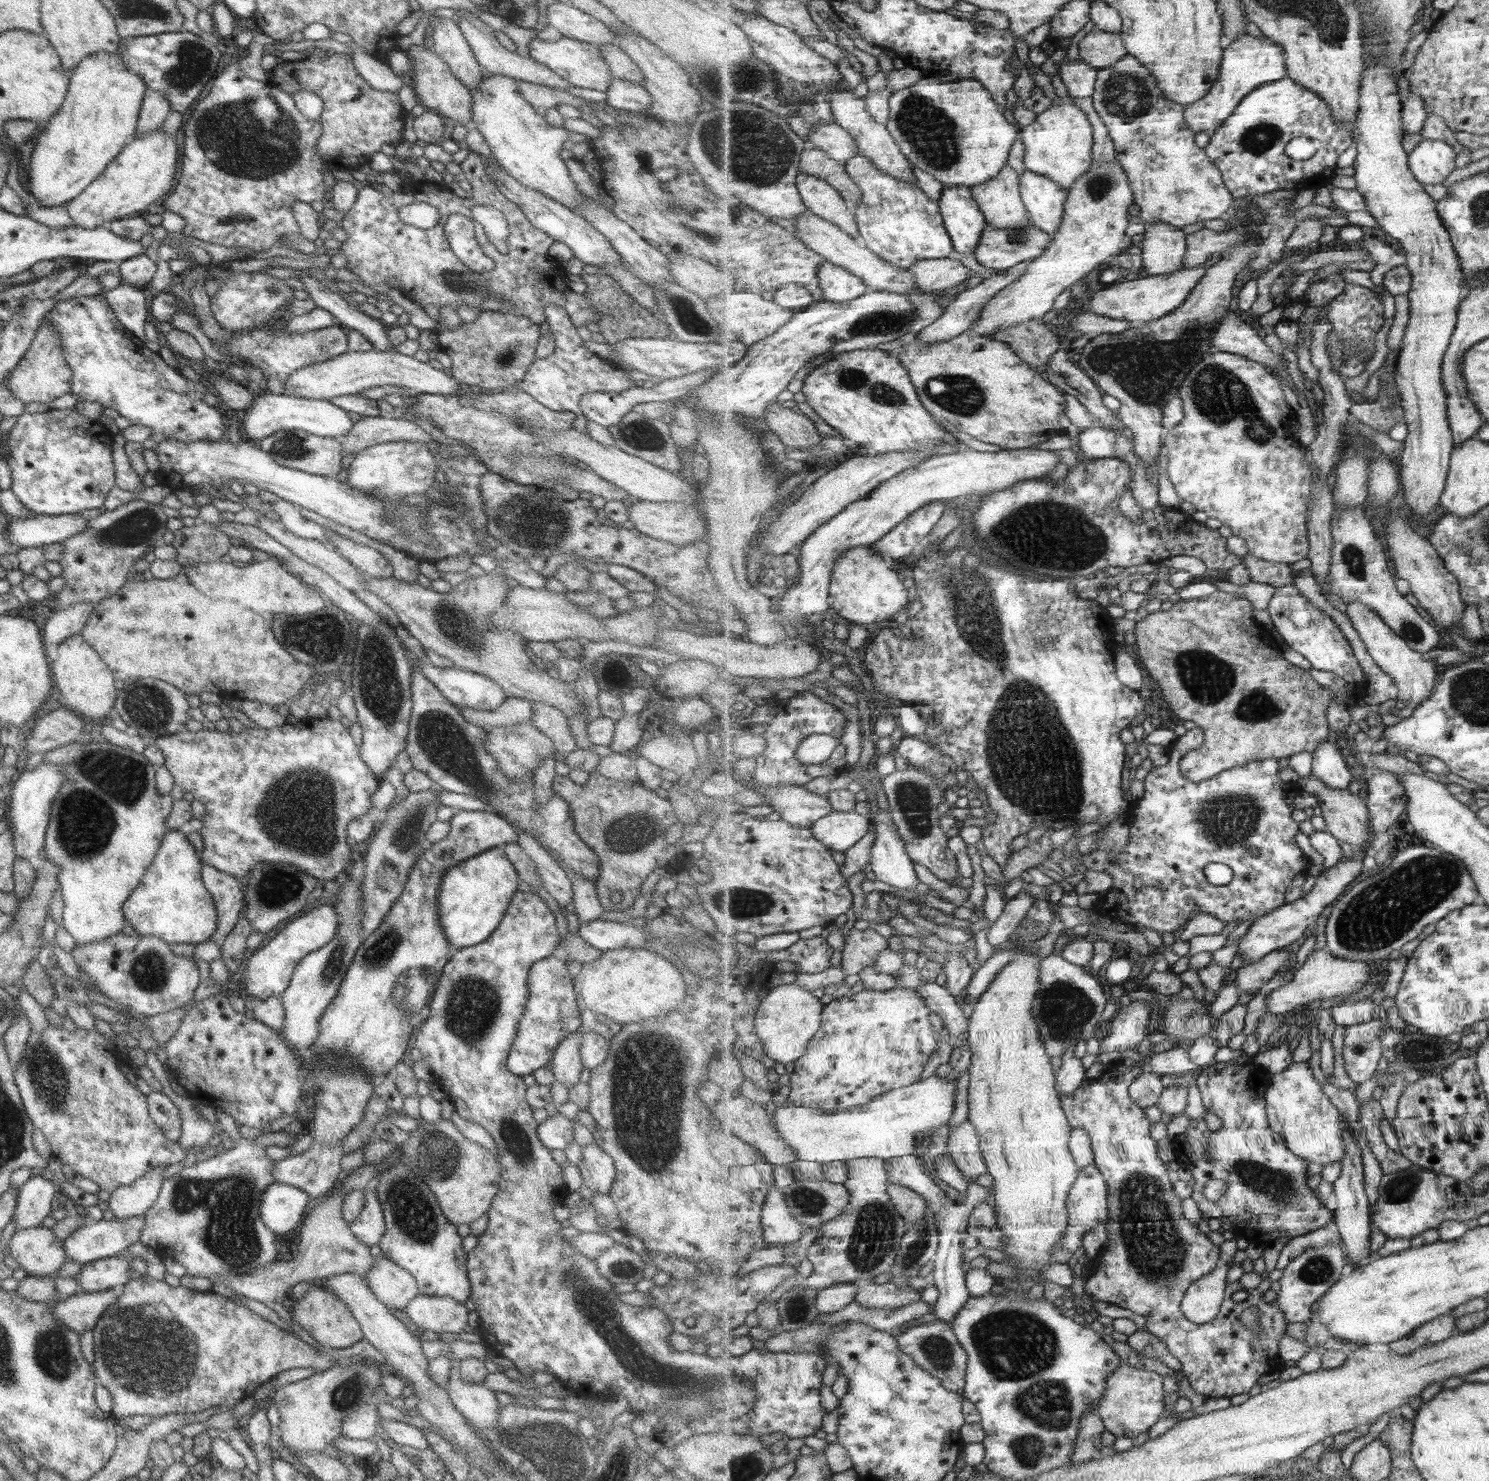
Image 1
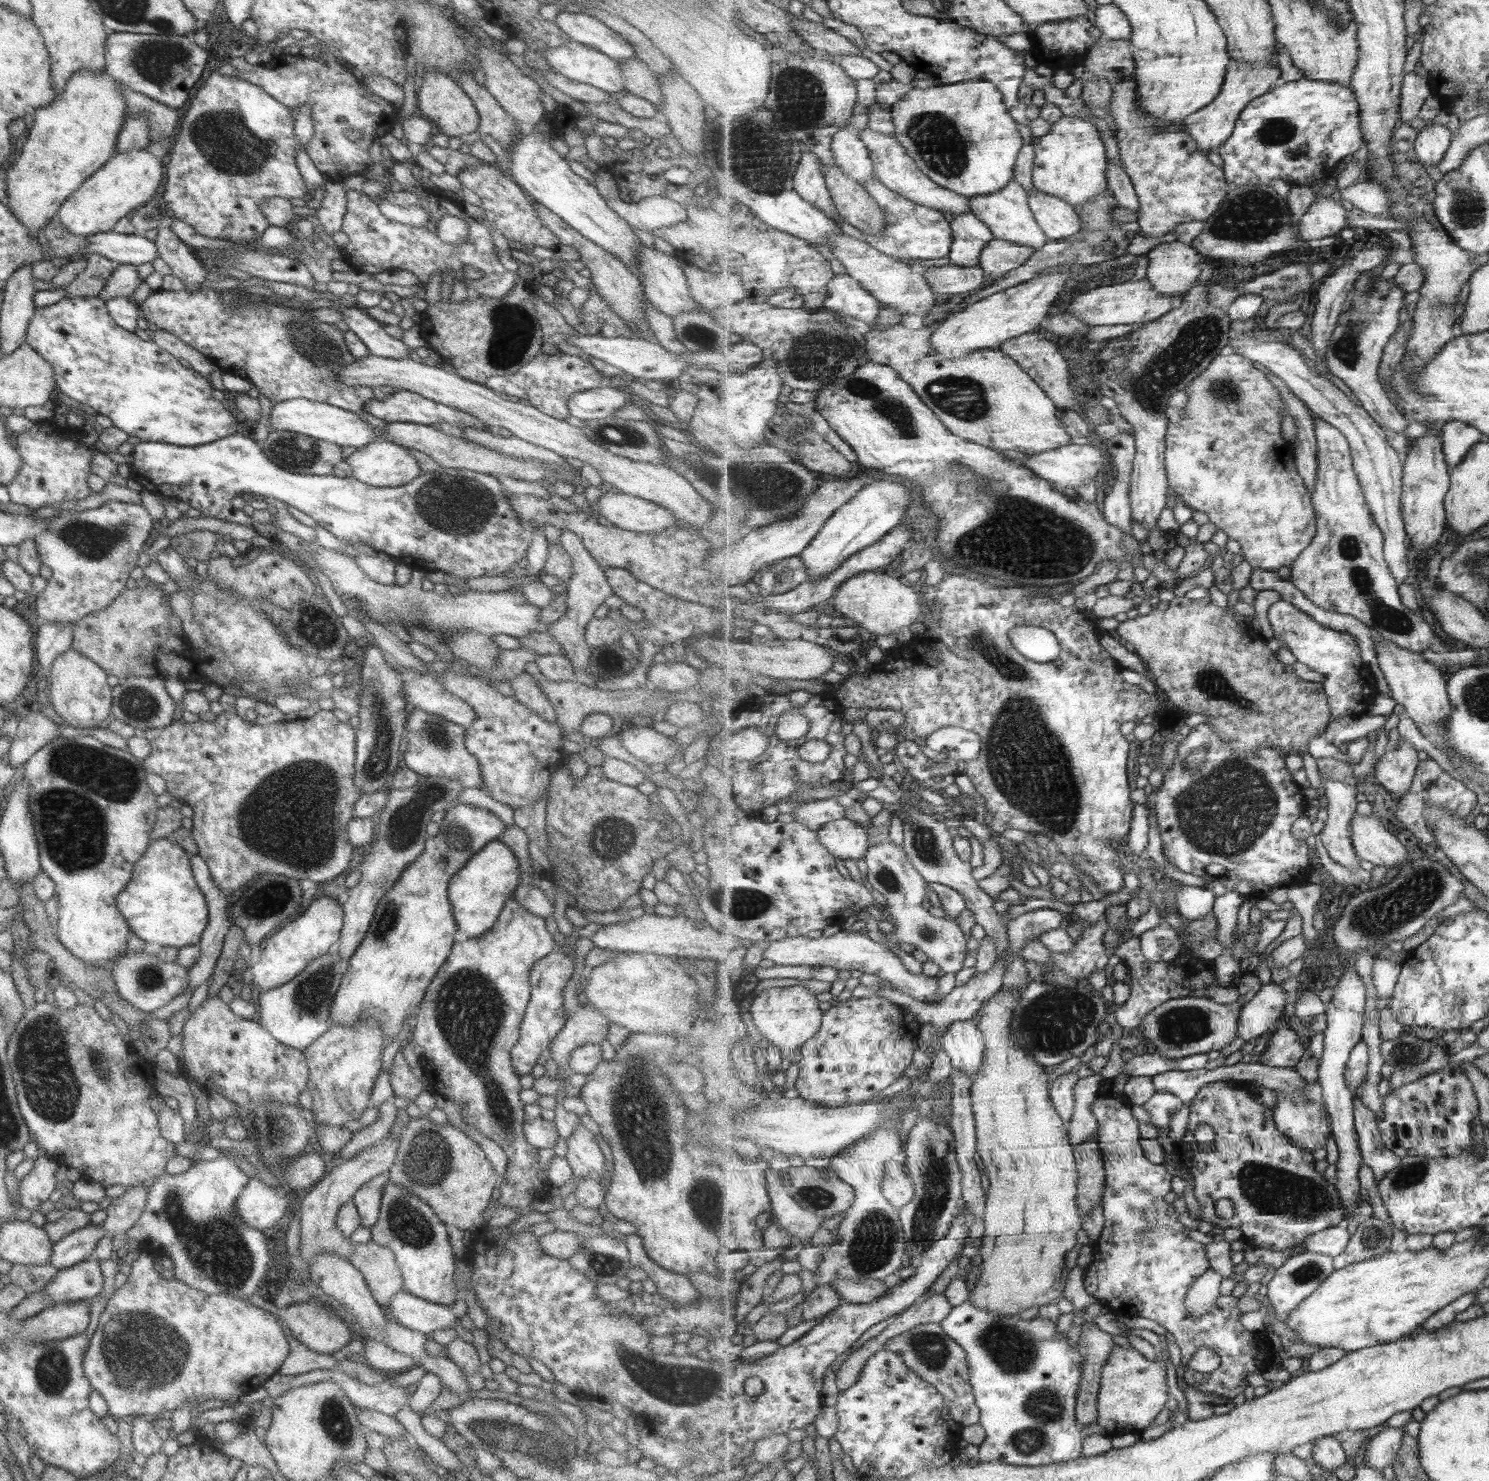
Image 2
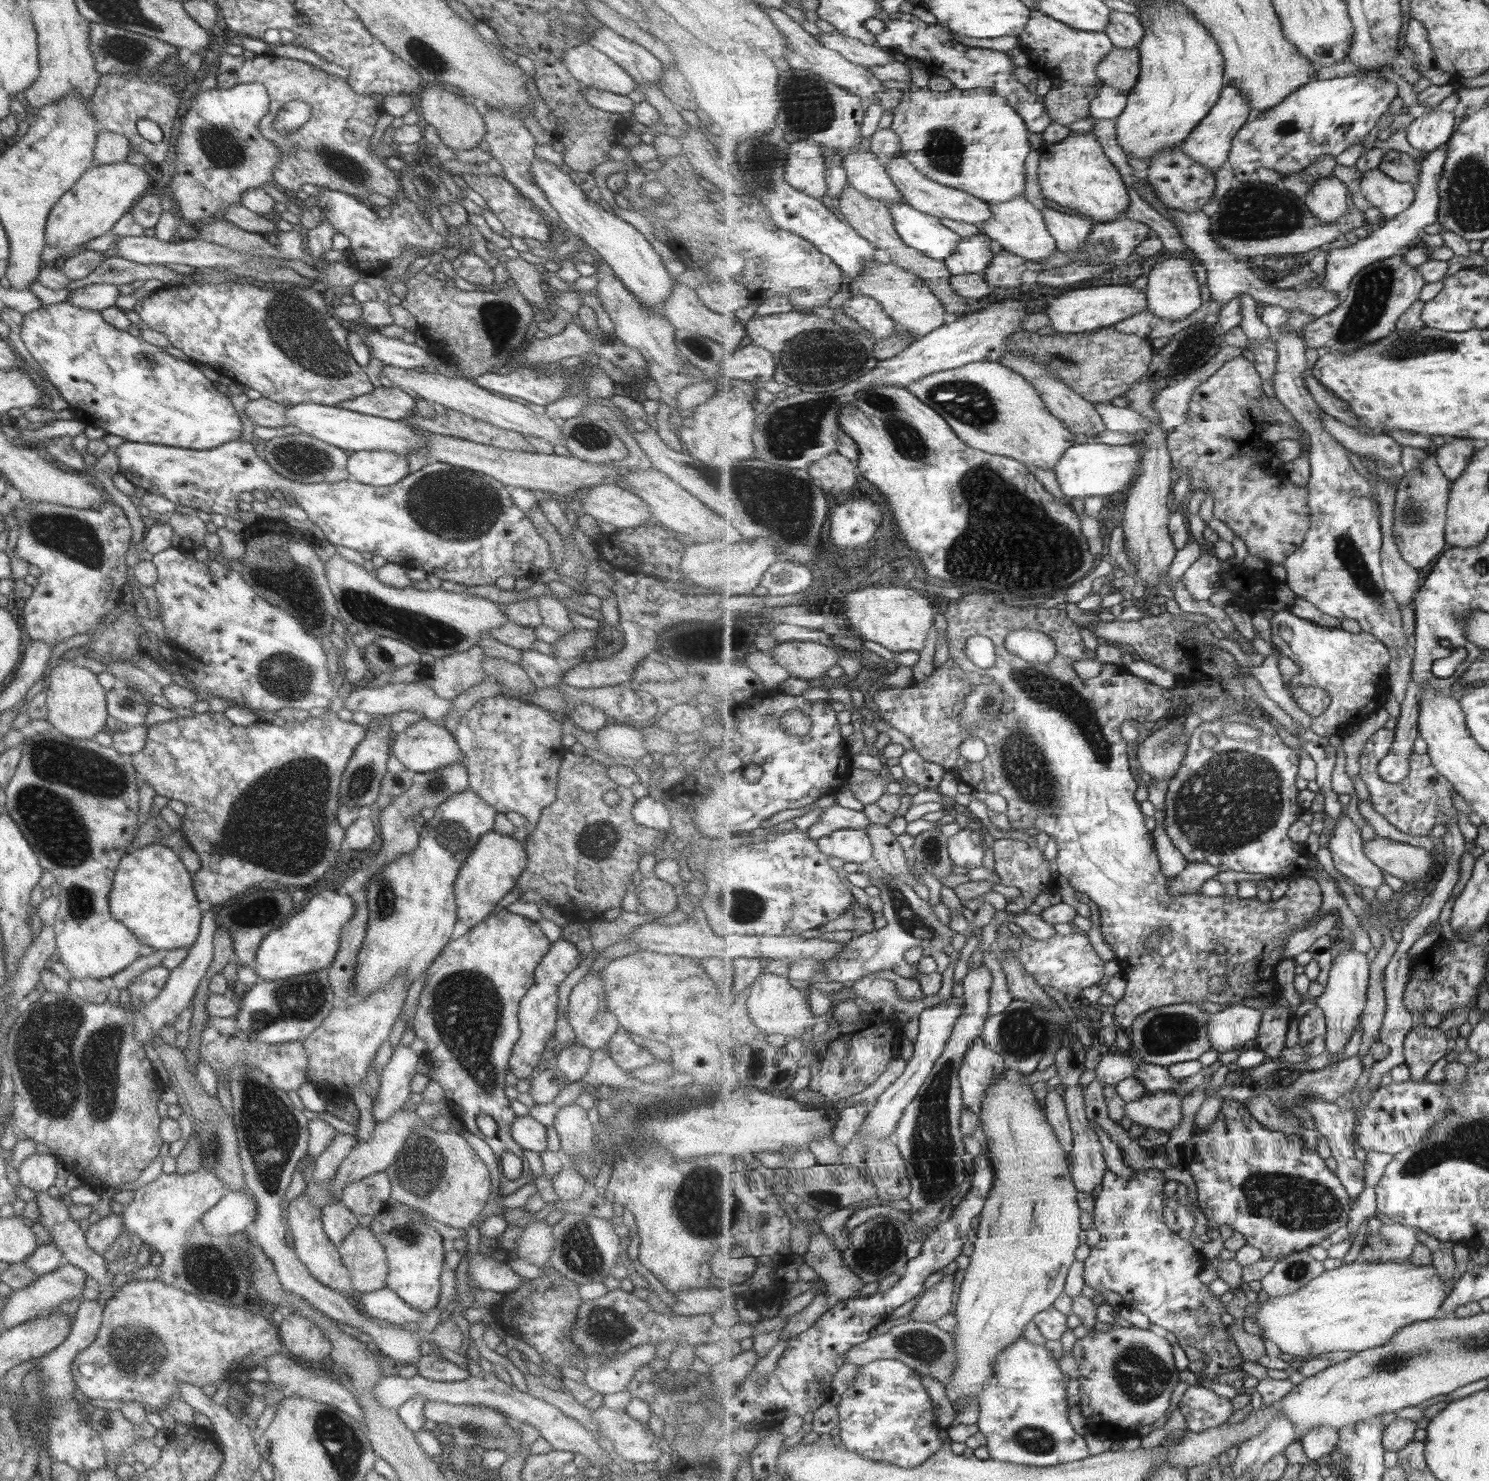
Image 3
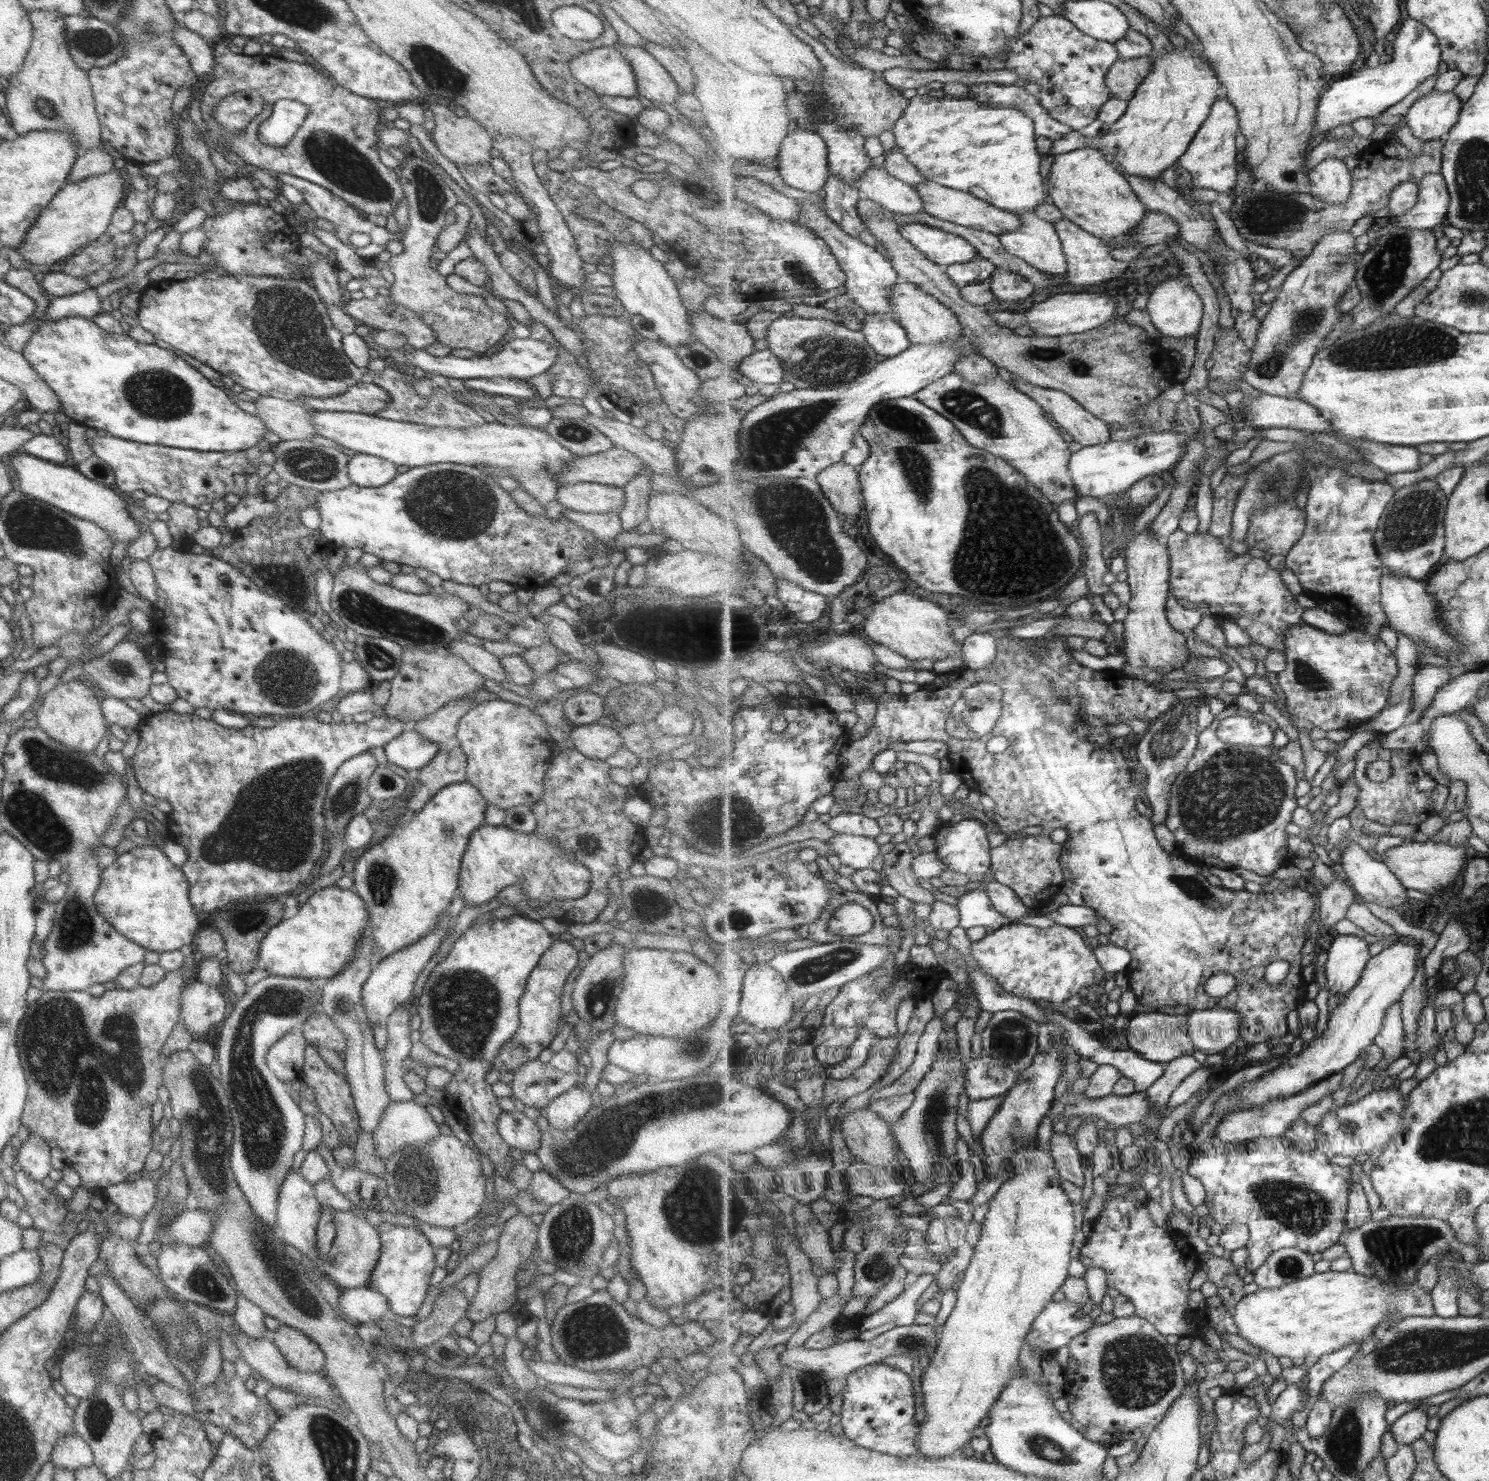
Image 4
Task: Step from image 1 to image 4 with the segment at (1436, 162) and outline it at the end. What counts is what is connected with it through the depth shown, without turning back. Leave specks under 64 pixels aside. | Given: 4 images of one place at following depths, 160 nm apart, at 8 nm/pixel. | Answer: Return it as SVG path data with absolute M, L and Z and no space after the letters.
M1433 89L1412 104L1405 118L1413 134L1422 141L1444 139L1458 123L1463 105L1455 92Z

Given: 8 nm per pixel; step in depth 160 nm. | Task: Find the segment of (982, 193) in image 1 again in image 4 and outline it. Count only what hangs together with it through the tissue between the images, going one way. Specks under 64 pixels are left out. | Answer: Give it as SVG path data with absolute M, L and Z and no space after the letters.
M1035 211L1018 213L1022 225L1011 234L1001 234L1001 243L1005 249L1029 265L1053 276L1053 285L1068 283L1067 256L1063 251L1063 242L1057 233L1054 223L1040 217Z

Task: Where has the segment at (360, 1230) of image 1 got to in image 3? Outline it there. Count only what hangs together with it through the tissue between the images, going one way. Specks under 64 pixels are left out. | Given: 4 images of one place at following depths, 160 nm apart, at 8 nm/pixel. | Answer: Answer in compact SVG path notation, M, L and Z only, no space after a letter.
M375 1172L343 1188L340 1203L355 1217L372 1216L380 1212L390 1196L390 1182L383 1172Z

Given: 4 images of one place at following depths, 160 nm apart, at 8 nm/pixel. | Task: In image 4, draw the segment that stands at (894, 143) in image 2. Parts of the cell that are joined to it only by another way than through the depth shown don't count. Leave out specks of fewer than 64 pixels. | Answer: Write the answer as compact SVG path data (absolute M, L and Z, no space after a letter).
M923 181L915 187L919 196L923 199L924 211L935 218L983 230L997 236L1011 234L1011 232L1015 232L1015 229L1018 229L1022 225L1022 220L1018 216L1018 213L997 208L994 204L989 204L986 200L981 200L970 192L955 190L933 181Z

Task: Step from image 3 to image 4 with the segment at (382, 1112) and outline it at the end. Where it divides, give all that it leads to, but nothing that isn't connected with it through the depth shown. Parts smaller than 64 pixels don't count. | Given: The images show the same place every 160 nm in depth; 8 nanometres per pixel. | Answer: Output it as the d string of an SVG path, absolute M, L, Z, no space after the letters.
M399 1004L386 1018L384 1025L387 1038L382 1050L382 1067L385 1092L390 1102L409 1101L414 1098L402 1077L408 1071L405 1061L409 1060L409 1048L412 1044L409 1039L409 1017L406 1004Z

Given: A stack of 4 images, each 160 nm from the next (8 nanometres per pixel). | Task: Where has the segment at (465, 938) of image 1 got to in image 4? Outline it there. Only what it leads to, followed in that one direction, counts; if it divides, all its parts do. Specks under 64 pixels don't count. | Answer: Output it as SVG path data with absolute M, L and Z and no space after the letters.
M482 824L471 834L461 856L458 895L465 906L479 906L498 896L502 888L518 884L526 894L530 907L540 908L553 899L583 896L589 888L590 873L583 865L567 859L552 840L536 832L523 834L505 826Z

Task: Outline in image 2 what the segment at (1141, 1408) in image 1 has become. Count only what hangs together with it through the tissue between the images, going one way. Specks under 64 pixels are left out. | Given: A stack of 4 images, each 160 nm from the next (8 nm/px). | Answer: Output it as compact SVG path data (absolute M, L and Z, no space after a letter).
M1123 1346L1113 1347L1108 1361L1102 1366L1102 1379L1100 1393L1098 1394L1098 1424L1104 1427L1109 1437L1119 1436L1119 1434L1140 1434L1151 1424L1155 1418L1165 1410L1167 1399L1170 1398L1169 1386L1167 1386L1167 1366L1159 1359L1148 1360L1139 1350L1135 1348L1125 1348Z

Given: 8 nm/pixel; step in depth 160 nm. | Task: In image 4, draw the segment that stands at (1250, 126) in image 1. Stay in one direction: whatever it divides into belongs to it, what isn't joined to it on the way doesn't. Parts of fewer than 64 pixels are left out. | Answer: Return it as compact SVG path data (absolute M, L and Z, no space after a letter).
M1409 17L1402 21L1393 47L1393 59L1390 62L1373 62L1373 66L1357 66L1348 76L1328 83L1317 105L1315 136L1328 136L1329 130L1343 124L1351 124L1359 118L1379 116L1389 106L1395 106L1403 98L1407 98L1421 82L1431 78L1441 66L1442 49L1439 47L1439 38L1420 20Z

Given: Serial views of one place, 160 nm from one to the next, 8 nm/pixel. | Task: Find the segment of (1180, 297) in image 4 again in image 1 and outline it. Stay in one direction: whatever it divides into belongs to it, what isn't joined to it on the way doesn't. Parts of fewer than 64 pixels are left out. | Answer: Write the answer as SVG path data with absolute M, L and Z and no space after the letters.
M1169 223L1145 225L1142 241L1144 275L1163 276L1173 274L1185 267L1188 242L1181 227Z

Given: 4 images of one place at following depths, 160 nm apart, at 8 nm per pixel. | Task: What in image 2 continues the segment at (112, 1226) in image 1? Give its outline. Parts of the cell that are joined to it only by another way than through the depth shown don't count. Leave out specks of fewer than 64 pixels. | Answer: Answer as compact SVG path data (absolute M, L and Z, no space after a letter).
M88 1223L52 1244L51 1257L47 1265L61 1271L84 1262L87 1258L93 1257L93 1249L103 1237L105 1237L103 1228Z

